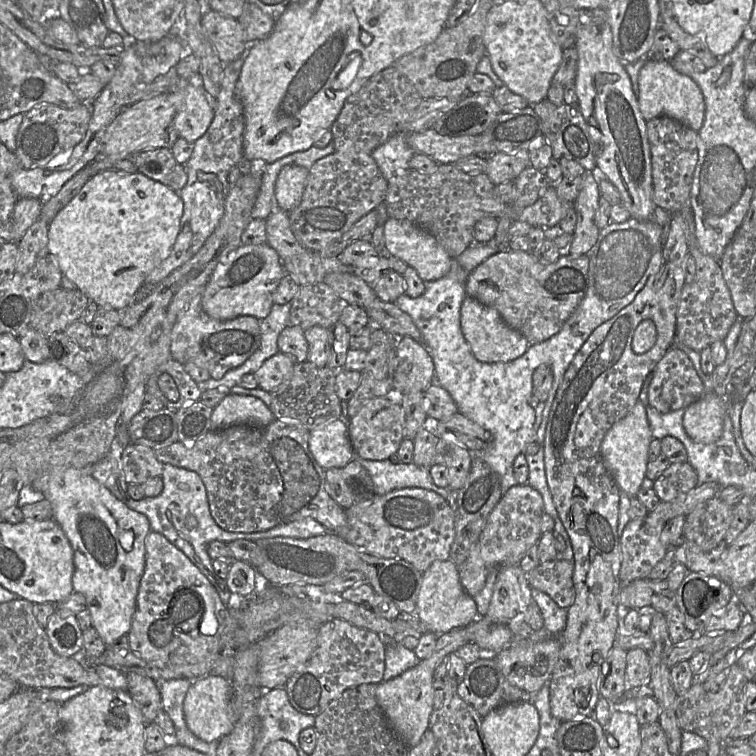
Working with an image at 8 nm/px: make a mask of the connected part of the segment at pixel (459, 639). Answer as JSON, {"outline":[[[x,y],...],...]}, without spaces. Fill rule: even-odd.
{"outline":[[[464,628],[438,635],[435,648],[426,659],[421,660],[416,666],[401,675],[378,684],[376,689],[377,702],[391,728],[407,747],[417,746],[423,734],[429,728],[430,716],[434,710],[433,682],[435,669],[445,656],[456,653],[459,648],[470,642]]]}

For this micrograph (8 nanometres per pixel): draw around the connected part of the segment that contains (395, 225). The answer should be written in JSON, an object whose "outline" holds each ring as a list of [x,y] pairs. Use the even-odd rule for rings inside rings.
{"outline":[[[388,218],[383,225],[385,252],[413,267],[424,282],[436,281],[444,277],[451,269],[452,258],[429,232],[405,221]]]}

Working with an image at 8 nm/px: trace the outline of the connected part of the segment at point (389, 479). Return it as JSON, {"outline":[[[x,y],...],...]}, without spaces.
{"outline":[[[355,453],[354,459],[369,473],[374,493],[377,495],[384,495],[392,490],[406,487],[419,487],[434,491],[448,500],[450,489],[435,485],[427,468],[419,467],[413,462],[394,464],[389,459],[366,460]]]}

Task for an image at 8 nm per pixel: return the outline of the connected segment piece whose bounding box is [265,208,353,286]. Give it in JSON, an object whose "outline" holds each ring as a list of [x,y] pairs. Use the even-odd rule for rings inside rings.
{"outline":[[[276,208],[266,221],[267,242],[279,255],[285,271],[299,286],[323,282],[325,276],[333,272],[352,272],[352,266],[343,264],[338,257],[325,257],[317,251],[303,247],[296,239],[289,221],[289,213]]]}

